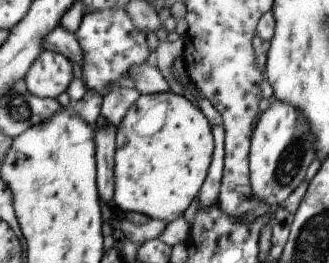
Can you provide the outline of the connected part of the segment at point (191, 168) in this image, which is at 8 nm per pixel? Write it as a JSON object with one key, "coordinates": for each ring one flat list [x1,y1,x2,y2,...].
{"coordinates":[[173,91,141,95,116,133,113,206,166,223,181,217,207,178,213,147,211,126,191,100]]}

